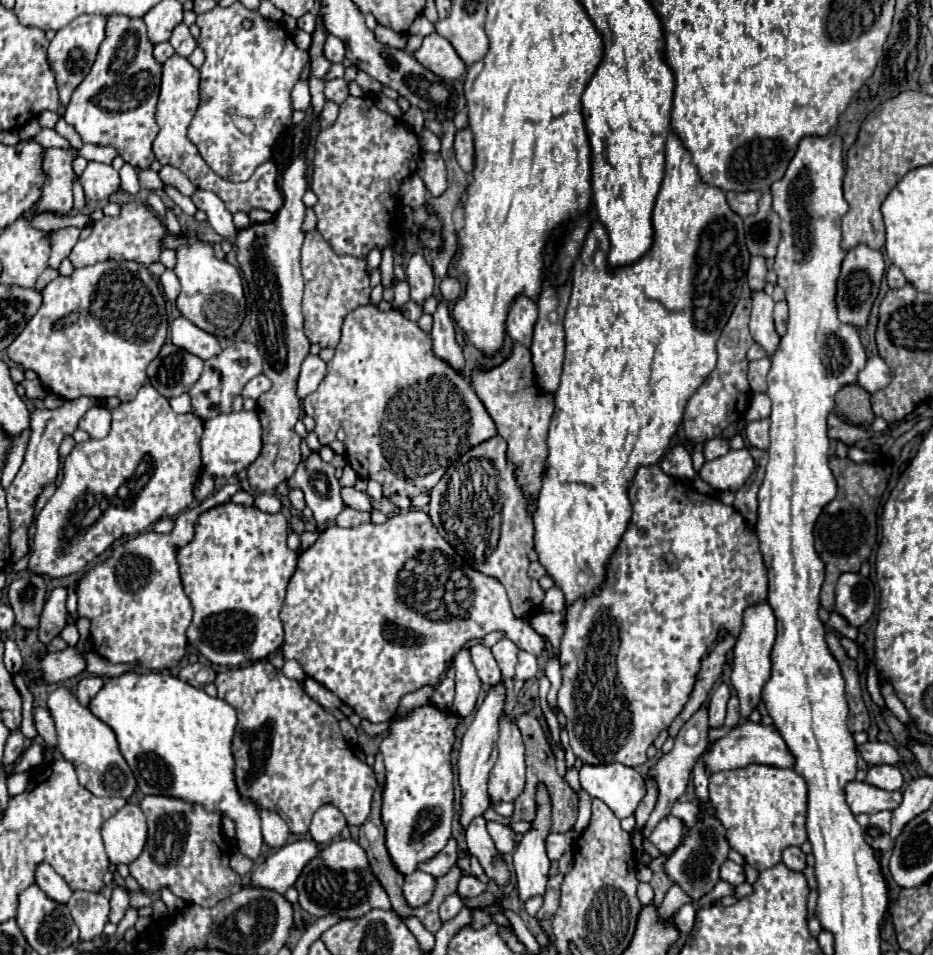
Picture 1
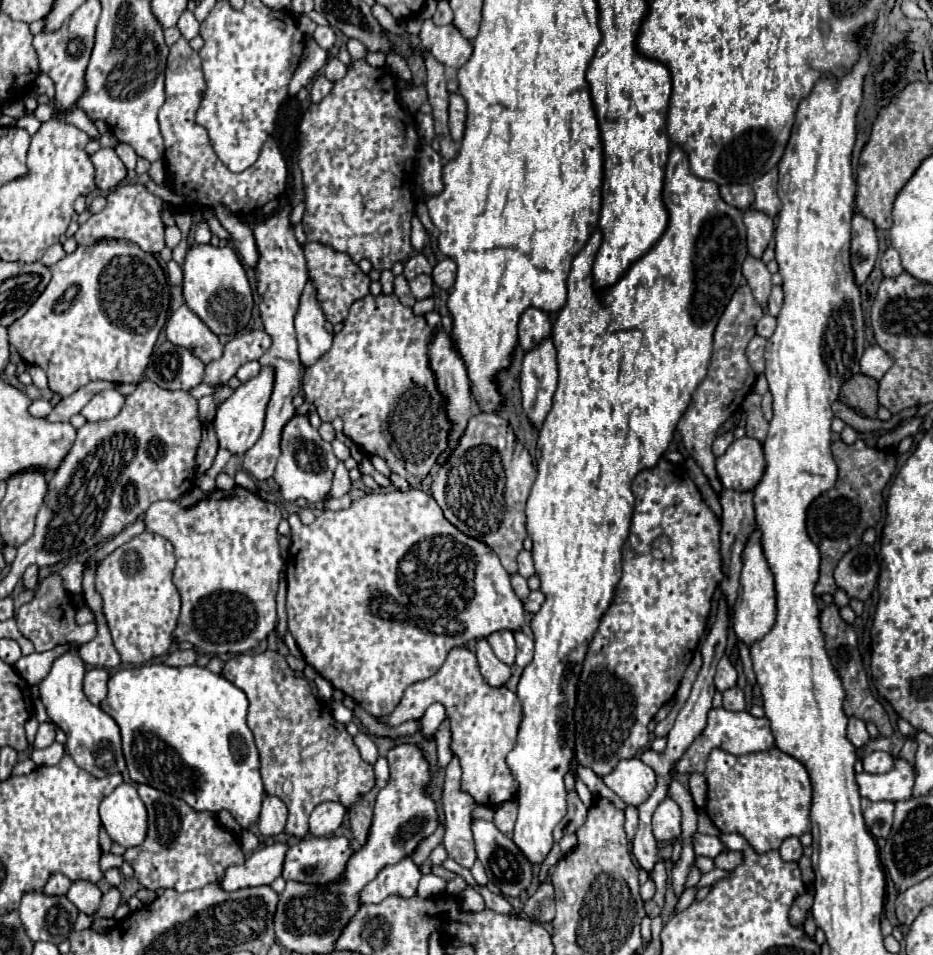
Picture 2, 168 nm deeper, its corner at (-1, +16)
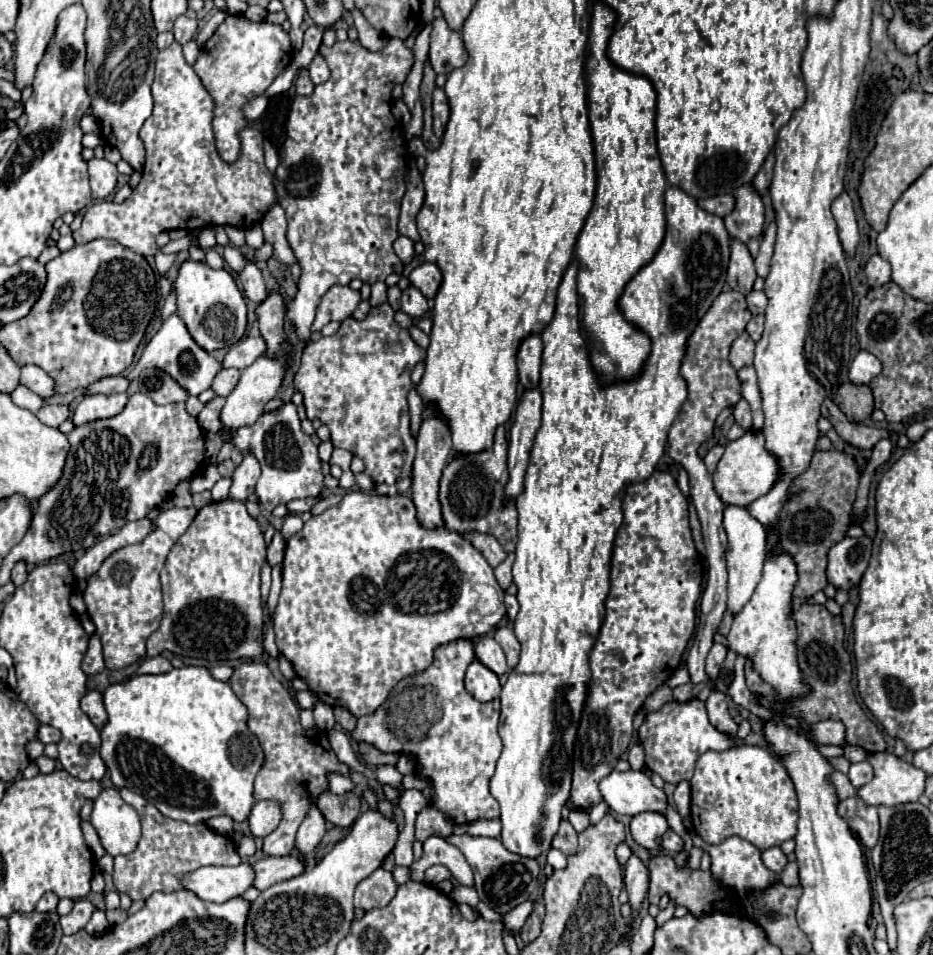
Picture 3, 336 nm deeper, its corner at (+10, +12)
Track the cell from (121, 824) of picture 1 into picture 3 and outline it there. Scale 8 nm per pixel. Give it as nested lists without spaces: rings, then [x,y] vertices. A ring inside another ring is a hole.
[[[104,788],[94,800],[92,826],[110,856],[130,854],[140,840],[140,816],[128,806],[118,788]]]

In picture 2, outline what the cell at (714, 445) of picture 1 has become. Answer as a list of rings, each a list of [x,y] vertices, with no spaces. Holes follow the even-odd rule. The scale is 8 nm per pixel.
[[[725,432],[723,436],[715,438],[715,442],[713,442],[713,454],[715,454],[715,456],[723,456],[723,452],[727,450],[727,446],[729,446],[733,440],[735,440],[735,438],[733,438],[733,432]]]

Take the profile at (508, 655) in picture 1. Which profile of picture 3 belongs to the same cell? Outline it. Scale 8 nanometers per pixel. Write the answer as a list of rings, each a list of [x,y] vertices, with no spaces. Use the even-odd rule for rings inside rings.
[[[482,636],[476,646],[474,646],[476,658],[488,666],[492,672],[496,672],[498,676],[502,676],[504,672],[508,672],[508,664],[506,664],[506,656],[504,650],[496,644],[496,640],[492,636]]]

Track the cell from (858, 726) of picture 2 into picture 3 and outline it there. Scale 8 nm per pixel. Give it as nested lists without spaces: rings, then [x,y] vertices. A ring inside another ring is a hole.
[[[822,720],[812,724],[812,736],[818,744],[832,744],[832,746],[846,746],[846,728],[840,720]]]

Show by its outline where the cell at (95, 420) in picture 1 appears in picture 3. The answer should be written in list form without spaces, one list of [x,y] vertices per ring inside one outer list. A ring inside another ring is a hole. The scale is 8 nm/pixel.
[[[94,394],[94,396],[86,396],[78,408],[74,410],[72,422],[74,426],[92,422],[92,420],[100,420],[100,418],[112,418],[116,416],[128,402],[126,394]]]

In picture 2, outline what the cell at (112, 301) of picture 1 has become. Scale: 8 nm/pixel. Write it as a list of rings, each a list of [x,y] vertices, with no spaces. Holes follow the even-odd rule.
[[[99,240],[97,244],[79,246],[73,254],[67,254],[63,260],[59,260],[57,264],[51,266],[51,274],[53,274],[53,278],[51,278],[49,286],[45,288],[45,292],[37,298],[37,302],[27,310],[25,316],[21,316],[19,320],[15,320],[9,326],[9,342],[19,352],[19,356],[27,364],[43,368],[45,374],[47,374],[47,378],[49,378],[49,388],[55,394],[59,394],[61,398],[71,396],[73,392],[77,392],[79,388],[83,388],[85,384],[89,384],[93,380],[115,380],[115,382],[121,382],[121,384],[139,382],[141,376],[143,376],[143,372],[145,372],[145,368],[147,368],[147,364],[149,364],[153,346],[157,342],[157,336],[159,336],[161,328],[167,322],[167,312],[169,312],[169,284],[167,284],[165,272],[161,270],[161,266],[155,260],[155,256],[145,254],[137,244],[131,244],[129,240]]]

